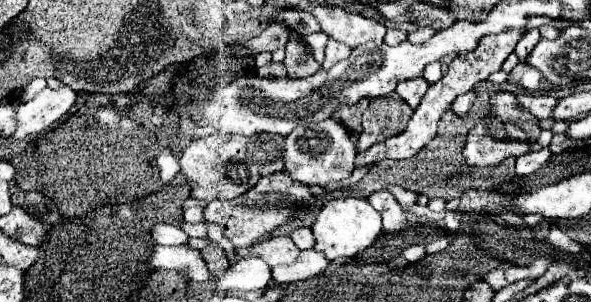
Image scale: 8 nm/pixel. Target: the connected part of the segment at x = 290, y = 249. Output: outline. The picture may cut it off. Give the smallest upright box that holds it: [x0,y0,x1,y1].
[236,237,300,267]

